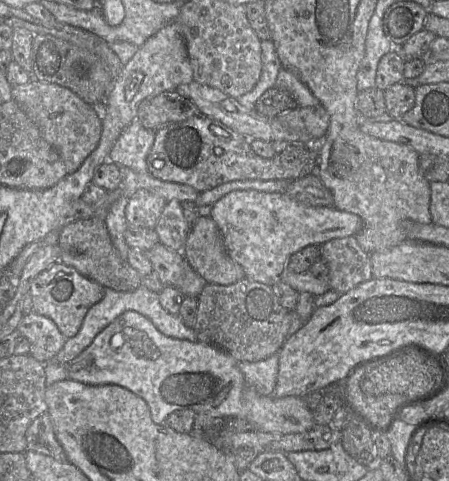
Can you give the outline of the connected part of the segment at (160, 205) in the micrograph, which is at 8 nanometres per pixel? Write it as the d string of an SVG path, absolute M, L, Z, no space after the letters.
M137 190L126 206L126 218L129 227L154 229L162 215L167 201L148 190Z

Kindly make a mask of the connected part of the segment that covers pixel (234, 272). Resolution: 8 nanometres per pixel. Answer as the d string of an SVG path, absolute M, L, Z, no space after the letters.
M199 217L189 232L183 255L207 284L228 286L245 279L243 268L227 254L220 230L211 217Z

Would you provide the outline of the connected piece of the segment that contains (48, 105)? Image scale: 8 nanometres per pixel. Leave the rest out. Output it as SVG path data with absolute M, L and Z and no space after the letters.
M31 79L26 84L12 86L12 98L36 124L41 136L58 152L68 174L79 169L97 148L102 135L102 114L69 88L55 83Z

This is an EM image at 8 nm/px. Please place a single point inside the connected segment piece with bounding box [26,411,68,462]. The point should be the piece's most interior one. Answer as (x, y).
(40, 436)

